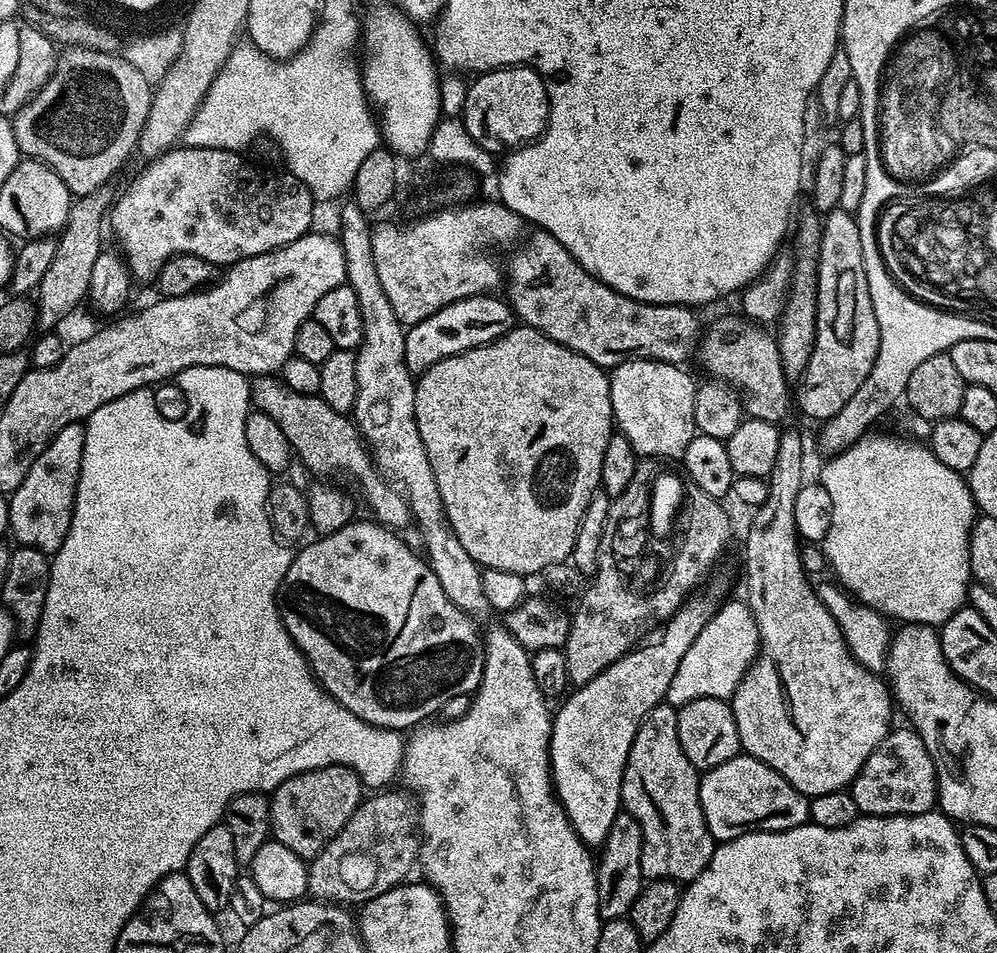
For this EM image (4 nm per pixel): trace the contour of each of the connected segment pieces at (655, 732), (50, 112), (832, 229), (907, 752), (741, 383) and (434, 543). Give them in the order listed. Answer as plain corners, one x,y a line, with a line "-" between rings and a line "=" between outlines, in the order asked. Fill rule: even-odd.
665,702
659,704
638,726
622,782
620,802
623,811
638,822
642,830
642,874
645,881
693,880
710,862
716,841
706,826
700,801
701,773
682,754
678,742
677,709
=
65,47
63,51
57,55
56,69
50,74
50,78
37,90
30,100
27,100
23,106
11,117
12,129
14,130
14,138
18,142
21,153
25,157
33,160
40,160
50,170
54,170
54,174
58,174
58,178
62,178
62,182
66,182
69,192
73,197
85,196
94,190
98,190
113,178
112,175
123,166
128,160
131,152
137,151
140,143
140,135
142,134
142,126
146,122
146,118
150,114
150,102
152,101
153,85
135,69
130,62
123,59
121,55
112,55
110,53
100,53
98,50
86,50
85,48
=
839,207
827,213
822,220
820,257
816,260
816,341
814,342
814,350
810,354
810,362
806,366
803,376
798,381
800,389
797,392
795,389
794,392
795,407
800,407
810,419
816,420
815,422
829,420
831,416
838,414
838,410
842,410
842,406
846,406
846,402
850,402
850,398
854,398
854,390
858,390
858,386
862,386
862,382
866,382
866,378
876,361
879,345
878,318
874,318
874,306
870,306
870,290
866,290
866,270
862,270
862,238
858,238
858,222
853,213
843,212
=
908,726
903,727
889,731
888,737
870,754
870,758
866,758
862,770
850,785
857,809
865,816
913,816
931,812
937,807
936,767
930,750
926,750
922,738
915,730
=
741,315
724,316
705,329
698,349
698,360
713,379
731,384
741,392
745,411
760,421
775,424
787,416
792,408
790,382
782,370
780,345
777,337
763,325
=
355,202
341,203
340,232
338,239
344,250
347,283
358,298
358,306
364,323
364,337
355,349
358,366
358,398
354,409
354,423
368,445
377,468
397,485
408,501
411,519
420,523
420,536
424,539
423,551
428,565
434,570
446,598
461,608
467,616
481,618
489,615
486,593
482,590
482,569
466,554
458,534
448,525
446,510
442,506
442,494
438,494
438,482
434,482
434,470
430,458
426,458
426,446
422,446
422,434
418,434
418,422
414,418
414,394
416,380
406,366
405,325
400,323
382,290
378,270
372,253
372,224
369,217

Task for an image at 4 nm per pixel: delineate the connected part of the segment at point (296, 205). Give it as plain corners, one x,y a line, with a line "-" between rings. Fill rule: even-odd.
177,146
171,148
169,152
164,152
154,160
149,160
143,166
144,169
132,180
132,185
124,193
115,197
114,203
110,208
110,224
112,220
112,232
120,239
119,247
122,249
122,255
128,265
128,271
132,273
137,281
148,280
155,281
156,275
160,273
160,268
171,256
178,254
194,254
198,258
206,258
212,264
217,266
231,266
237,264
240,260
245,260
258,254
273,252
275,248
286,246
298,238
308,235
312,224
312,204
314,197
312,192
300,183
297,176
280,172
259,172
248,160
243,160
240,152
227,152
221,148
189,148
187,146

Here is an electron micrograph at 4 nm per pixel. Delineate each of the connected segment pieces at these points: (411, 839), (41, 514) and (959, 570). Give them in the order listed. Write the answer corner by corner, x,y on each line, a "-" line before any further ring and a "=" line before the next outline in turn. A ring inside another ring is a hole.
380,790
369,798
361,799
360,805
350,814
346,826
333,840
311,857
308,864
308,896
313,900
331,902
341,906
352,906
352,903
374,899
386,890
397,888
409,879
408,871
418,864
420,855
420,833
418,831
418,804
407,791
392,792
=
83,423
62,426
62,430
58,430
58,434
48,443
46,450
42,450
42,454
38,454
38,458
34,458
26,478
22,478
22,482
16,487
16,491
11,493
8,501
10,506
10,536
11,539
16,539
17,545
36,548
45,554
54,554
62,546
62,542
66,542
66,534
72,525
72,511
76,501
76,487
80,477
82,450
85,442
86,434
=
868,434
846,451
837,456
825,459
824,469
818,476
818,482
826,488
833,503
833,517
830,530
826,534
822,551
827,563
836,571
836,576
845,584
847,591
861,604
870,606
875,612
883,612
893,621
900,620
904,624
930,624
942,626
953,616
959,608
965,607
968,589
973,583
972,567
970,566
970,534
972,526
978,519
978,509
972,492
968,488
967,479
961,473
950,470
950,466
942,466
927,443
915,444
912,440
903,440
900,436
874,436

